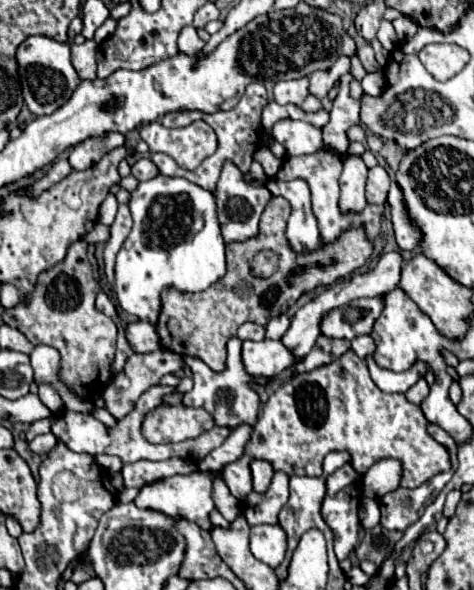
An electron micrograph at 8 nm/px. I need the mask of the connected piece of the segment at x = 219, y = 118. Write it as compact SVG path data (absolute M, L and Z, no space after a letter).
M252 83L246 87L246 93L244 97L240 99L240 103L232 109L232 111L218 111L218 113L212 113L212 115L206 115L206 113L198 113L198 111L182 111L182 113L168 113L160 119L160 123L164 127L176 127L176 125L186 125L186 123L194 123L194 121L206 121L216 137L218 137L218 149L216 153L210 157L210 159L204 159L200 163L200 167L196 167L194 171L188 171L188 169L182 169L170 155L162 155L162 153L152 153L150 159L158 165L160 173L162 175L168 175L168 177L184 177L200 187L204 187L206 191L214 193L216 189L216 181L218 181L218 169L222 169L222 163L226 159L234 161L242 173L248 173L250 171L250 163L252 163L252 155L256 153L258 149L258 143L260 143L260 133L262 133L262 111L264 107L268 105L268 93L266 93L266 87L262 83Z

